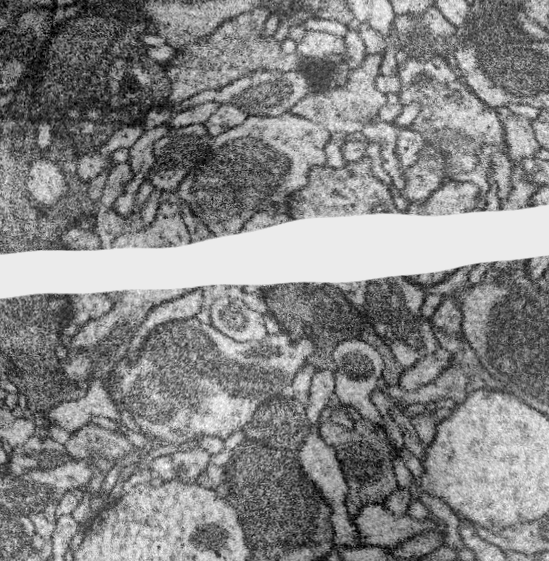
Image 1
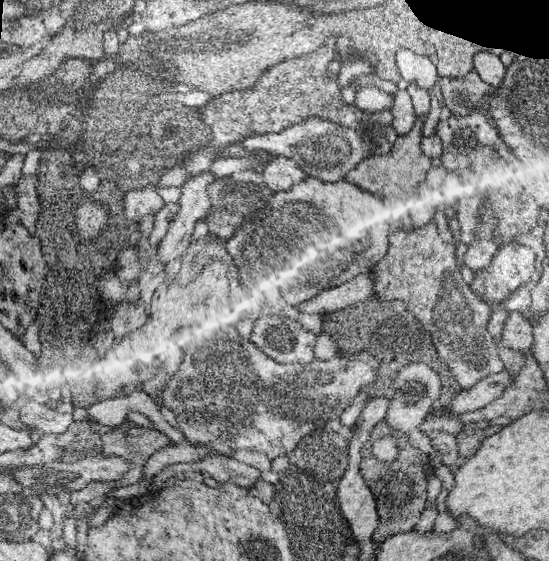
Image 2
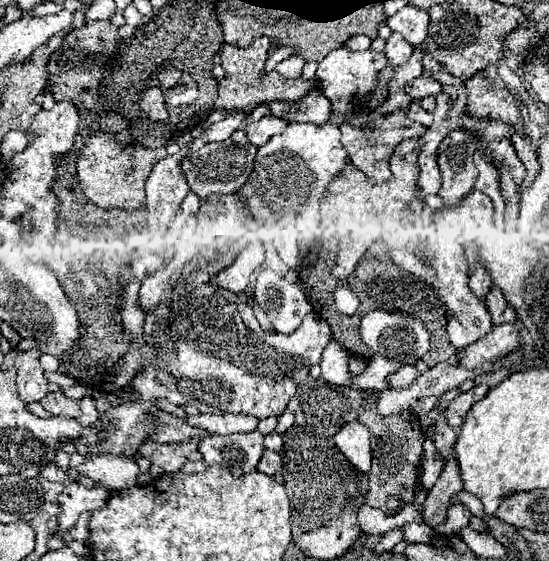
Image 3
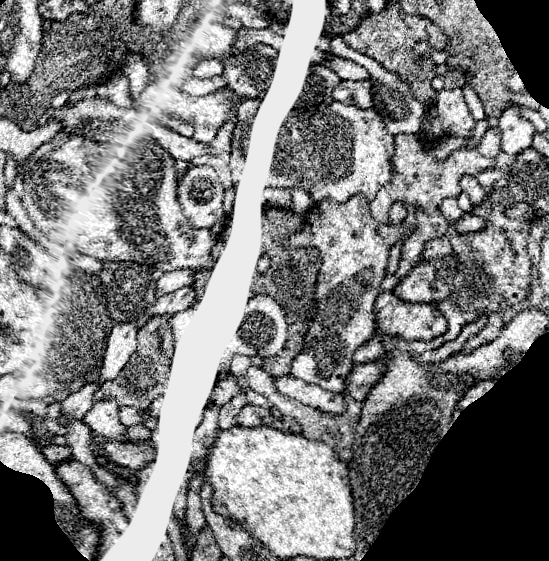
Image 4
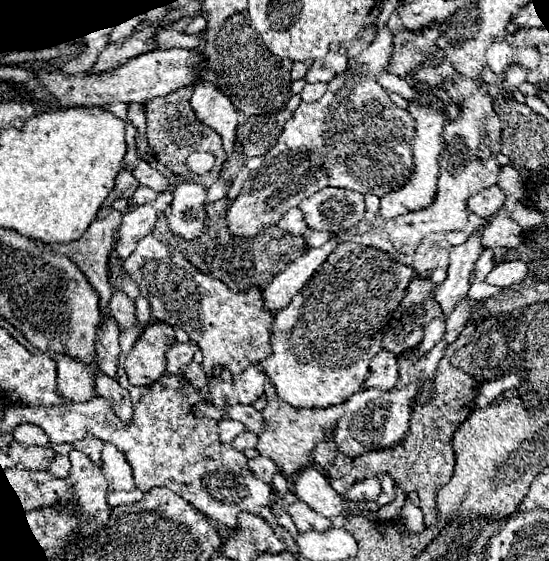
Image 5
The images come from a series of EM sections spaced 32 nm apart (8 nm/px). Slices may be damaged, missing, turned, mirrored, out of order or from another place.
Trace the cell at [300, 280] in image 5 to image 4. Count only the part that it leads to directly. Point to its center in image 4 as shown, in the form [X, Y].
[274, 197]

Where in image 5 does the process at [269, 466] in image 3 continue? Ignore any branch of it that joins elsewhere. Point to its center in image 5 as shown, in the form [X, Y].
[297, 69]

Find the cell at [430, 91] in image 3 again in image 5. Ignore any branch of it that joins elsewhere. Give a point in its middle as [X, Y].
[262, 467]

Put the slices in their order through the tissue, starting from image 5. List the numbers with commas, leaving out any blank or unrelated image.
5, 2, 1, 4, 3

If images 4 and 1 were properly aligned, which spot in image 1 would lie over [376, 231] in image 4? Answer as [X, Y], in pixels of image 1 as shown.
[352, 173]

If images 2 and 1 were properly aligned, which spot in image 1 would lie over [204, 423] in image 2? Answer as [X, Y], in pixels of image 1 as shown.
[160, 418]

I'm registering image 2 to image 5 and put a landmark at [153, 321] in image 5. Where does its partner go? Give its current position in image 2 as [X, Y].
[490, 305]

